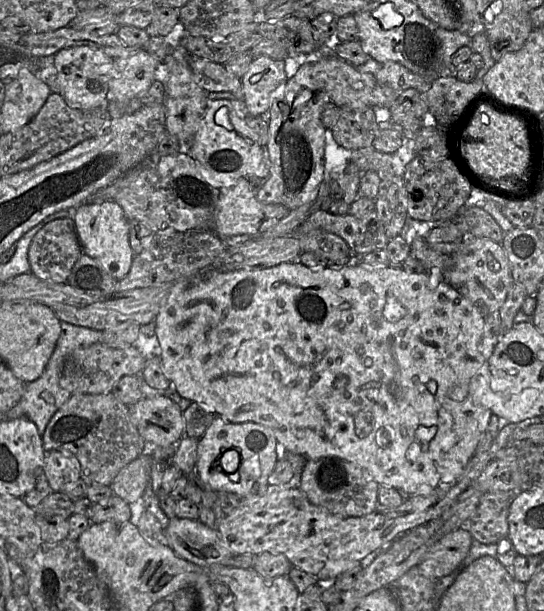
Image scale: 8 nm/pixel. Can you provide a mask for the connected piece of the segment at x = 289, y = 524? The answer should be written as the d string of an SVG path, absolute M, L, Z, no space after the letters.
M462 473L448 484L441 484L429 493L412 495L395 508L379 508L361 517L342 517L312 504L304 493L292 484L269 484L263 495L247 495L240 499L238 507L217 524L216 530L233 554L258 555L264 552L283 554L293 567L299 568L318 580L336 578L345 571L366 566L380 551L390 545L401 534L437 518L467 487L462 487Z

